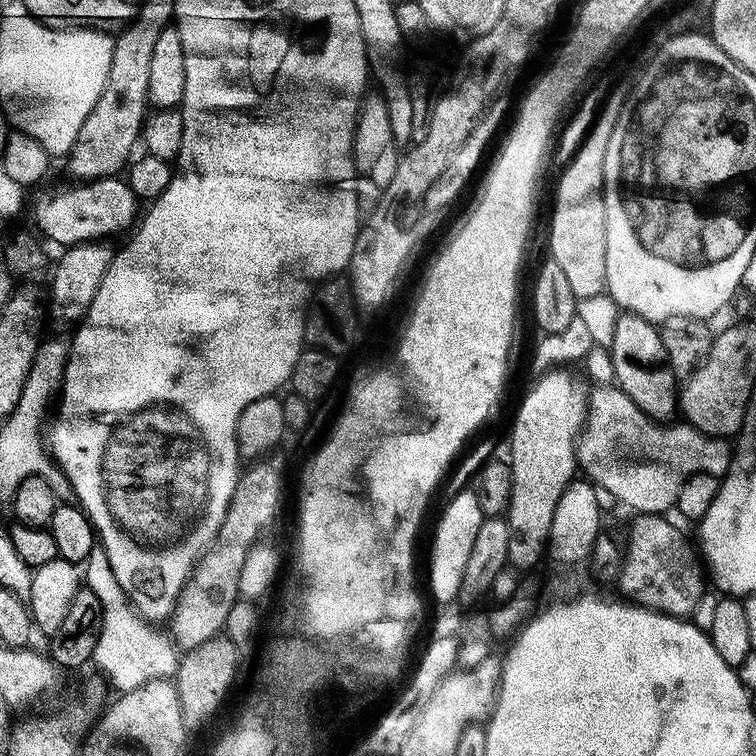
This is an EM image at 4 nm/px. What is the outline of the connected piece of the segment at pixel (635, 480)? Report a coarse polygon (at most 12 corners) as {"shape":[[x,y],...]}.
{"shape":[[593,387],[579,471],[633,513],[667,513],[733,445]]}

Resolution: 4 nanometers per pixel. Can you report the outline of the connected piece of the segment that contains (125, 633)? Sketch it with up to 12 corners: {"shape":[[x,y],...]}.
{"shape":[[99,546],[84,584],[102,604],[91,661],[123,694],[173,679],[180,657],[128,603]]}

